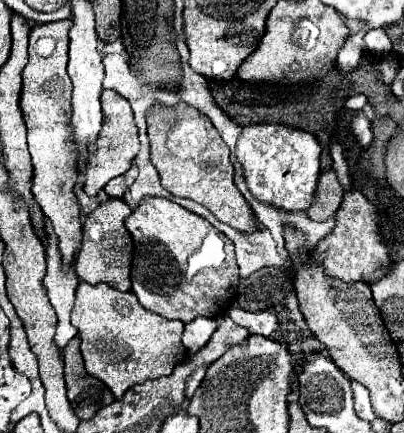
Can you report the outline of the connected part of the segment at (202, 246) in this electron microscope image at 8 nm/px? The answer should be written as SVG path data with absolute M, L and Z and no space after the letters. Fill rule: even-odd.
M147 198L143 200L133 214L125 220L127 230L133 236L133 264L131 264L131 284L133 294L139 298L139 304L163 318L169 320L181 320L191 322L197 316L209 316L209 318L221 318L221 314L227 312L231 302L237 296L237 282L239 282L239 270L235 262L235 250L233 242L221 234L217 228L213 228L205 218L181 208L179 204L173 204L165 198ZM199 252L199 264L191 262L189 258Z

